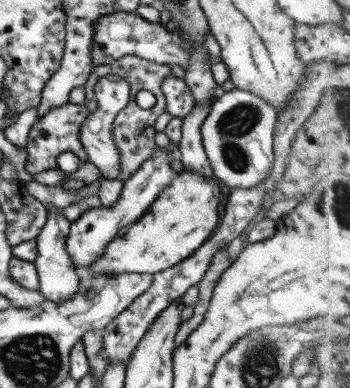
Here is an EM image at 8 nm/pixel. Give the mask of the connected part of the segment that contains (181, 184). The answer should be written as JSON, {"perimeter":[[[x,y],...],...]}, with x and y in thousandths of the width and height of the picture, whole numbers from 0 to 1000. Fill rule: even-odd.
{"perimeter":[[[529,433],[494,469],[449,505],[431,536],[386,572],[354,608],[300,631],[294,657],[277,662],[237,709],[423,704],[437,711],[546,660],[606,611],[626,567],[629,474],[620,459],[586,464],[543,448]]]}

